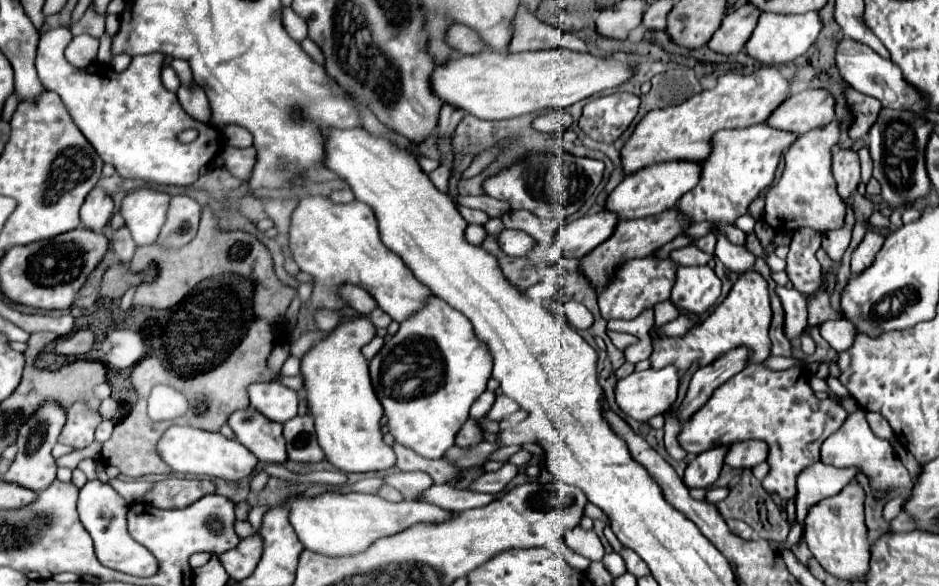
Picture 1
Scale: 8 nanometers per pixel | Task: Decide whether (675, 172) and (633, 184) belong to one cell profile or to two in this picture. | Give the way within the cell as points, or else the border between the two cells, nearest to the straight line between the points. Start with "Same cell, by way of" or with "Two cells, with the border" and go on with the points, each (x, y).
Same cell, by way of (640, 175)

